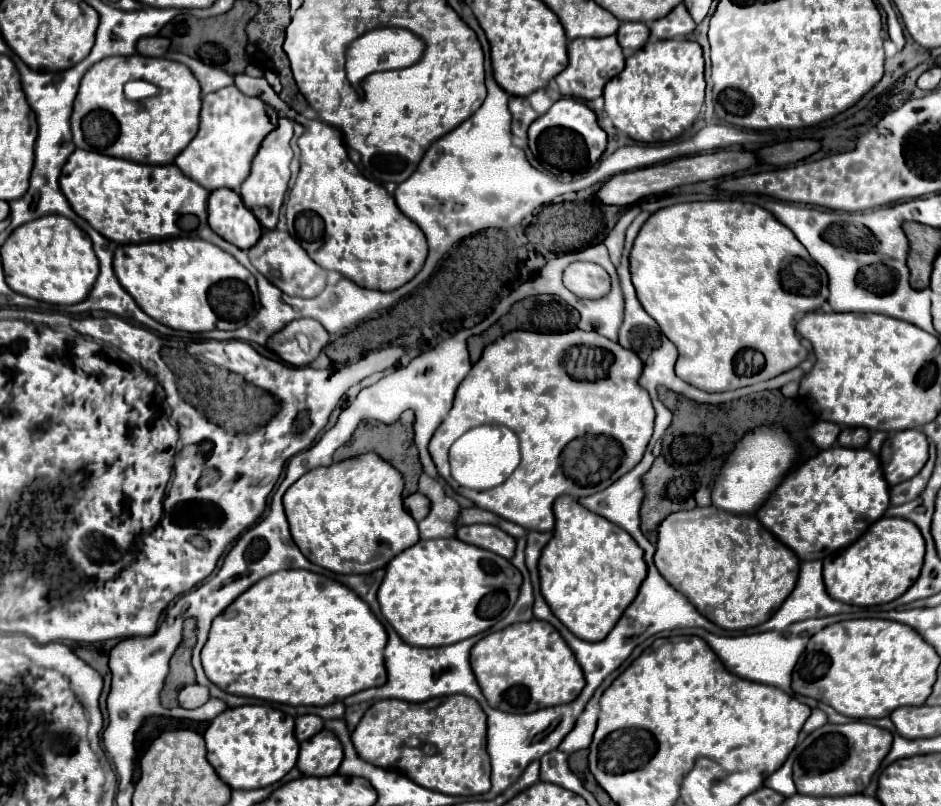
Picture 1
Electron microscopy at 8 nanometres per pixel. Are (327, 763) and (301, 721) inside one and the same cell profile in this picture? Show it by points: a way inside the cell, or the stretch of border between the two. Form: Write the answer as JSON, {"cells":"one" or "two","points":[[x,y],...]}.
{"cells":"two","points":[[299,743],[308,741],[310,738],[312,738],[312,736],[319,734],[323,729],[325,729]]}

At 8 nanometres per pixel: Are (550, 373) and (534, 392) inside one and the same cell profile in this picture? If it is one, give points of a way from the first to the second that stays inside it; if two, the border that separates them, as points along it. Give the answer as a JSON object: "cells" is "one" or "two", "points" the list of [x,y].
{"cells":"one","points":[[541,380]]}

